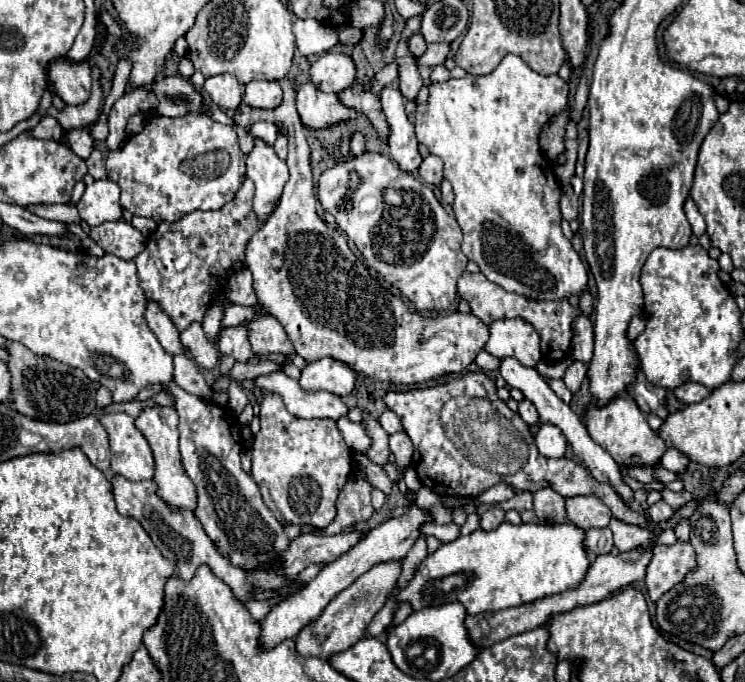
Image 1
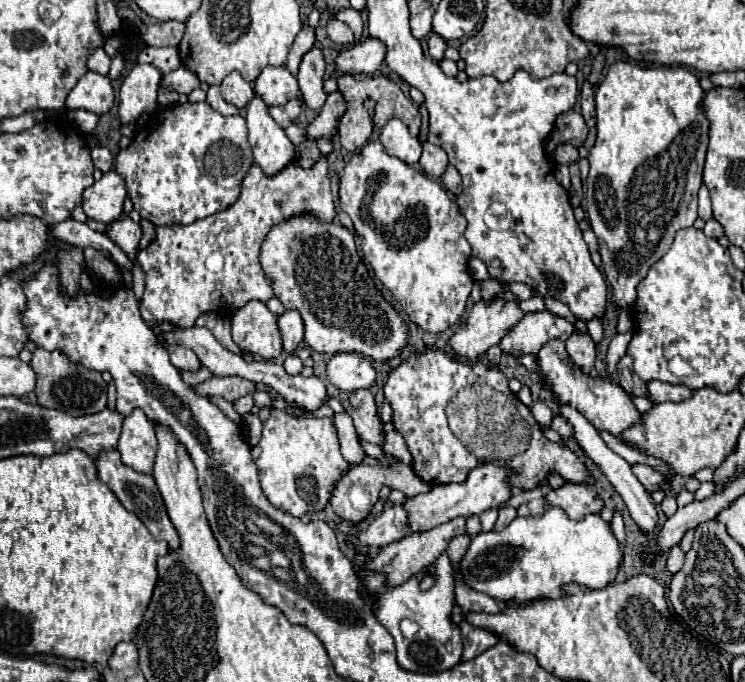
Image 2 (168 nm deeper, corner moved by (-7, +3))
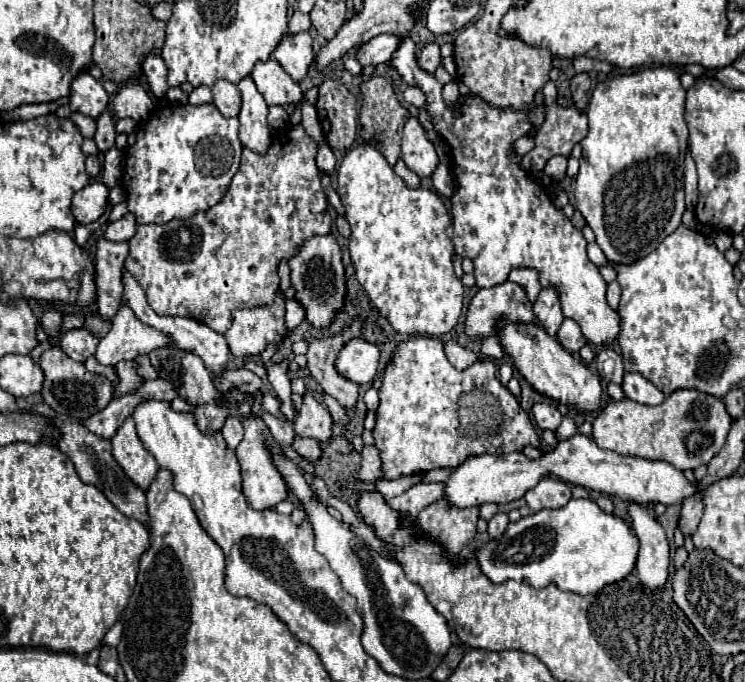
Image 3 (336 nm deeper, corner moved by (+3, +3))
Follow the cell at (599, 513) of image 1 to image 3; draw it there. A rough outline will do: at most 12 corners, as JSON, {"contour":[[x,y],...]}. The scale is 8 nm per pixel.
{"contour":[[544,477],[526,491],[532,511],[558,509],[572,499],[560,479]]}

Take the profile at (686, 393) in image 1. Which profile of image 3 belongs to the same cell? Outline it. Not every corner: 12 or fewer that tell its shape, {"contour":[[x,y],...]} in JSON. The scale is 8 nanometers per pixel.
{"contour":[[626,373],[622,389],[628,399],[660,405],[666,395],[640,373]]}

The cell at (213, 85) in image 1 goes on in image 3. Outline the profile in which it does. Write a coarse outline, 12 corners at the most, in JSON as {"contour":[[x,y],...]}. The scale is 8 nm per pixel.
{"contour":[[226,79],[212,87],[214,105],[222,115],[240,113],[240,89]]}

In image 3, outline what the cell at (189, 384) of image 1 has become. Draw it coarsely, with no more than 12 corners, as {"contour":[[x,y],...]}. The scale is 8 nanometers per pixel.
{"contour":[[226,417],[222,435],[236,449],[244,435],[238,417]]}

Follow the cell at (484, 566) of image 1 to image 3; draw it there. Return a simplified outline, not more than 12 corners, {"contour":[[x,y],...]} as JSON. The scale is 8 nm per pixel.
{"contour":[[592,499],[510,523],[474,549],[496,585],[598,593],[638,539]]}

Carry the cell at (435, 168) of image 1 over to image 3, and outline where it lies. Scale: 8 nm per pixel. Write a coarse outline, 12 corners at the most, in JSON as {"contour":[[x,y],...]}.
{"contour":[[416,117],[402,133],[402,159],[418,177],[438,165],[434,145]]}

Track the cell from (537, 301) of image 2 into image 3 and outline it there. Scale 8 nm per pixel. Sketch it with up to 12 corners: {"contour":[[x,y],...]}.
{"contour":[[514,269],[508,279],[536,301],[540,283],[534,269]]}

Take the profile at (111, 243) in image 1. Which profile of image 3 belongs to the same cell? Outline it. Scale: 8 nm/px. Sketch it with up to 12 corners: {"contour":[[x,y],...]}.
{"contour":[[132,213],[106,227],[108,241],[130,241],[136,233]]}

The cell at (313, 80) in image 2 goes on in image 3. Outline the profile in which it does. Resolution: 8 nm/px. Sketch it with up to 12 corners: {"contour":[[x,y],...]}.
{"contour":[[310,33],[284,37],[274,57],[296,83],[314,61]]}

